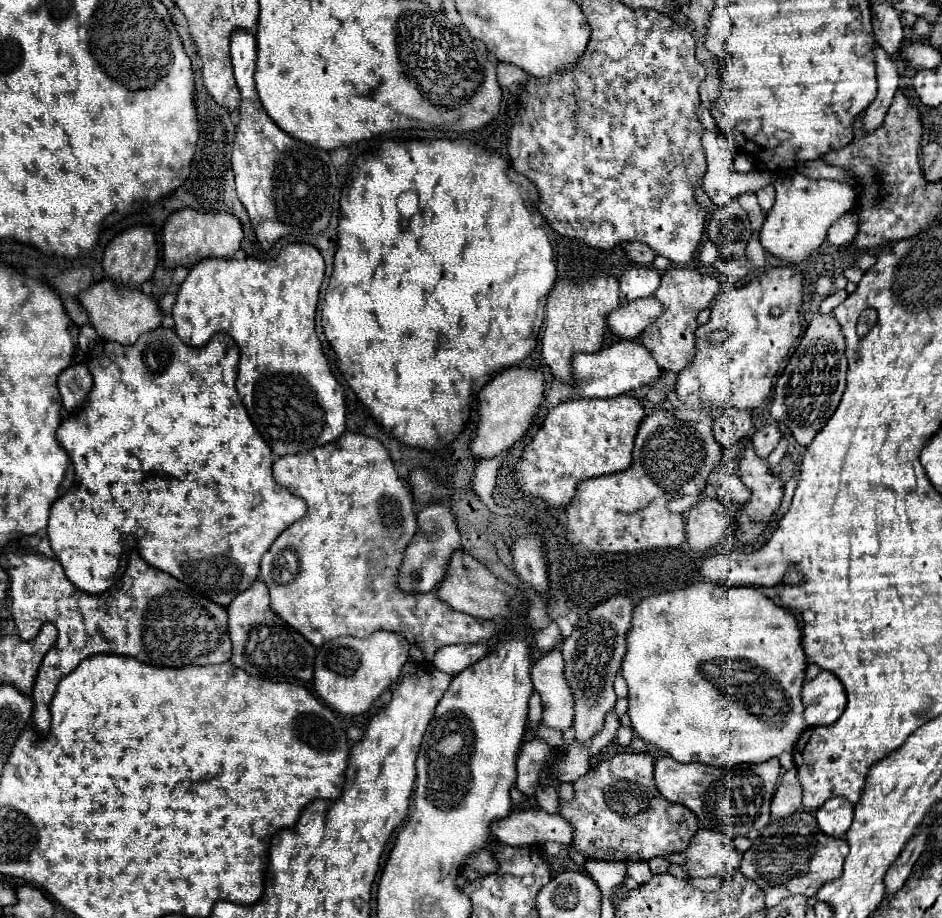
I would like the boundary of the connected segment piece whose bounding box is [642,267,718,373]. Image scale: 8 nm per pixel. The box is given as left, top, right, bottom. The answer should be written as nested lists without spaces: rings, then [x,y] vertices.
[[[672,267],[664,273],[660,287],[656,289],[656,299],[664,305],[664,313],[658,321],[654,321],[644,333],[642,333],[642,345],[654,353],[658,365],[664,371],[680,373],[686,369],[696,353],[696,329],[698,329],[698,313],[706,309],[712,299],[718,293],[718,281],[708,275],[700,275],[686,267]]]

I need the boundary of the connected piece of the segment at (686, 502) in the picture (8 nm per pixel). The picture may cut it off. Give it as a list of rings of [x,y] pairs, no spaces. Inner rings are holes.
[[[688,495],[682,497],[682,499],[672,499],[672,501],[668,501],[668,509],[672,513],[686,513],[699,500],[700,496],[698,495]]]

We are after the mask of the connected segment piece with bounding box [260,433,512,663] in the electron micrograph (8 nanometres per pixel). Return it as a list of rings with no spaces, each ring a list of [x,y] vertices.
[[[346,433],[332,441],[332,445],[322,445],[320,449],[312,449],[312,453],[304,453],[304,457],[278,457],[272,465],[272,475],[278,485],[306,501],[308,513],[304,519],[288,527],[262,557],[260,581],[268,587],[270,609],[282,617],[284,623],[304,635],[314,647],[322,647],[326,641],[336,637],[352,635],[362,639],[384,629],[406,637],[424,653],[426,663],[430,663],[434,653],[446,645],[490,641],[496,635],[512,631],[506,621],[464,619],[464,613],[458,613],[448,603],[440,601],[434,591],[424,595],[406,595],[396,587],[398,567],[404,561],[408,541],[416,533],[416,513],[408,489],[402,477],[398,477],[394,463],[380,441],[366,435]]]

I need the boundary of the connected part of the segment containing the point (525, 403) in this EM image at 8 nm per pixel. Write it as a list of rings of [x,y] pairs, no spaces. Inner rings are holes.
[[[512,367],[504,369],[482,387],[482,391],[478,393],[480,423],[476,429],[476,437],[470,443],[470,451],[476,459],[490,459],[510,449],[528,431],[544,401],[544,385],[546,377],[540,369]]]

